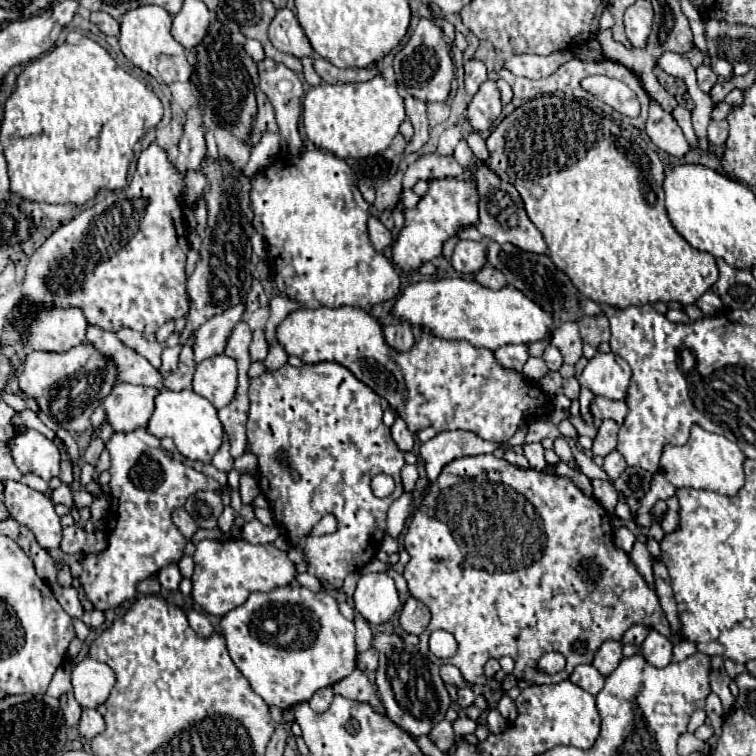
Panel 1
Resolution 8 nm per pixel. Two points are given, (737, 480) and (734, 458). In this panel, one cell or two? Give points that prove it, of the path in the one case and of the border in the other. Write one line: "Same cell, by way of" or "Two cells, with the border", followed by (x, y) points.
Same cell, by way of (737, 469)

